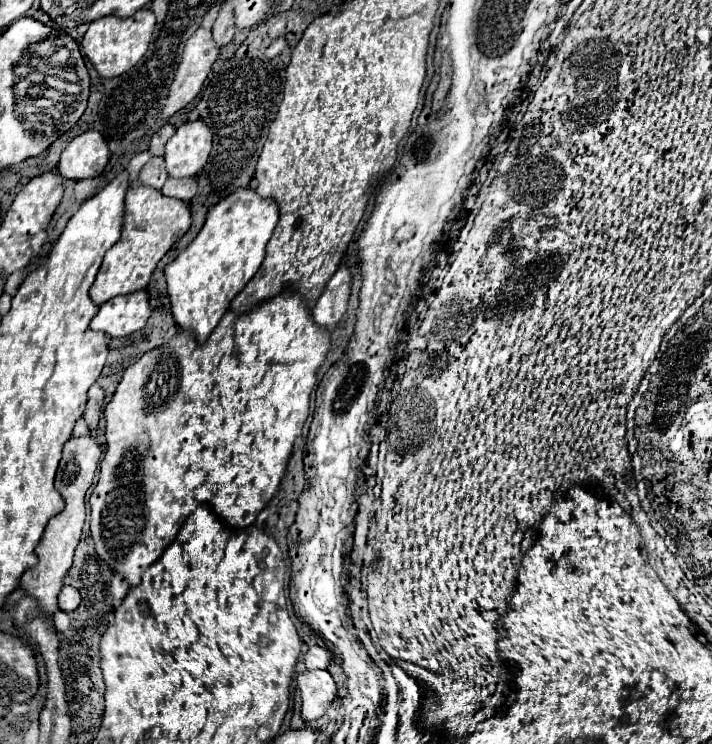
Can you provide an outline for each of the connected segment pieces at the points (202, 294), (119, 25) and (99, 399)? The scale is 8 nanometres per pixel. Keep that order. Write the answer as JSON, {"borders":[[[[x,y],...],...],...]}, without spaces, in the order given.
{"borders":[[[[238,187],[208,209],[206,221],[194,241],[164,267],[174,321],[182,329],[192,329],[200,343],[208,339],[230,307],[230,301],[258,271],[276,223],[278,205],[274,199],[262,199],[250,187]]],[[[140,9],[132,17],[122,19],[122,17],[100,17],[90,23],[84,39],[82,39],[82,51],[94,65],[100,77],[118,77],[132,69],[142,55],[148,49],[152,31],[156,25],[156,17],[150,9]]],[[[94,385],[88,391],[88,405],[84,411],[84,419],[86,419],[90,431],[94,431],[98,427],[98,419],[102,415],[102,409],[104,409],[104,391],[98,385]]]]}

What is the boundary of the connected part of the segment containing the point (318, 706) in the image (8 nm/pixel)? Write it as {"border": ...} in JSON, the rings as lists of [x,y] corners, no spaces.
{"border":[[[306,669],[296,677],[296,683],[302,693],[302,719],[306,721],[322,717],[326,707],[336,699],[336,683],[326,669]]]}

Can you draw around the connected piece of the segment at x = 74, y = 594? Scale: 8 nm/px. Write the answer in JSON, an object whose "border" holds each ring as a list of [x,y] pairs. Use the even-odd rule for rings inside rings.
{"border":[[[62,587],[58,595],[58,607],[68,613],[68,611],[78,609],[78,605],[80,605],[80,593],[74,587]]]}

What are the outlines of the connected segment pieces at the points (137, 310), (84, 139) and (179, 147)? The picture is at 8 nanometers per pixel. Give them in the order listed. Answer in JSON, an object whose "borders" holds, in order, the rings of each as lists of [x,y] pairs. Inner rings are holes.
{"borders":[[[[146,291],[114,297],[100,305],[98,315],[90,321],[90,329],[102,331],[110,337],[128,337],[140,331],[150,317]]],[[[96,129],[74,137],[60,155],[58,173],[66,179],[88,179],[104,171],[110,159],[106,141]]],[[[186,121],[166,143],[166,169],[170,177],[192,177],[208,161],[212,131],[202,121]]]]}

